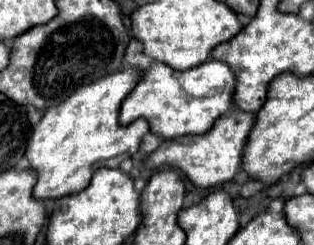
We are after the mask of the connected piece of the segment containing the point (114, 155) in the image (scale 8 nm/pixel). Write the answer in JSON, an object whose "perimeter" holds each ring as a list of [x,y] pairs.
{"perimeter":[[[119,69],[111,75],[105,75],[93,83],[89,83],[89,87],[81,87],[77,89],[73,95],[69,95],[63,103],[59,103],[57,107],[49,107],[43,115],[43,119],[33,127],[29,143],[27,143],[27,151],[25,157],[29,159],[29,169],[37,173],[37,183],[33,187],[33,197],[35,199],[59,199],[71,193],[79,193],[81,189],[85,189],[91,181],[91,175],[101,169],[101,167],[119,167],[117,163],[121,163],[123,159],[129,159],[137,153],[141,139],[145,133],[149,133],[147,121],[145,119],[137,119],[131,125],[123,127],[119,125],[117,117],[119,117],[119,107],[121,101],[129,95],[129,91],[135,87],[135,83],[139,81],[141,71],[139,69]]]}

